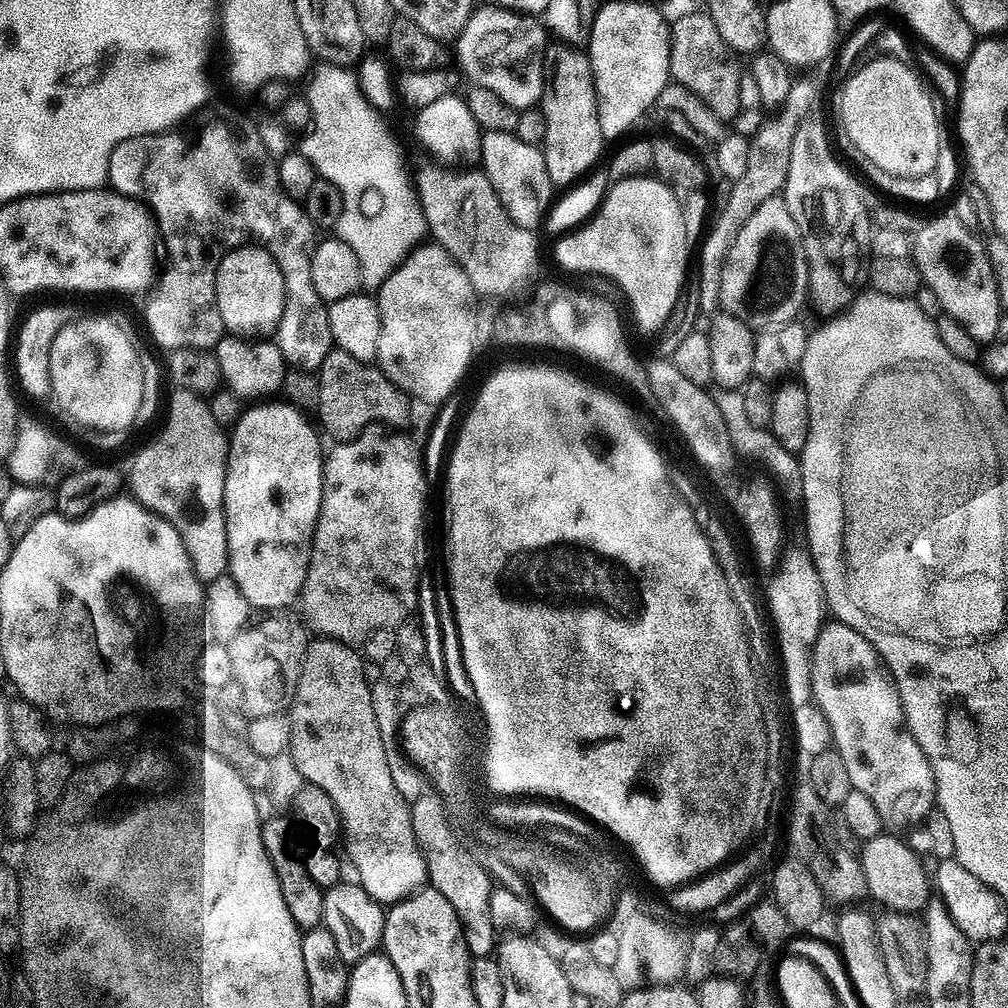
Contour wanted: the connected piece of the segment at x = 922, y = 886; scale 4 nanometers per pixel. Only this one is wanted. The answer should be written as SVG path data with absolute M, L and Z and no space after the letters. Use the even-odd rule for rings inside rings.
M881 834L863 841L859 849L860 868L864 871L864 886L867 895L872 895L885 909L893 912L920 914L930 903L930 876L924 873L924 864L916 852L896 834Z

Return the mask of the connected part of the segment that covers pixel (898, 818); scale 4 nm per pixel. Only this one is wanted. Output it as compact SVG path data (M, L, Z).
M825 623L814 642L812 700L824 711L830 722L835 751L842 754L842 762L846 762L846 770L850 770L853 789L866 794L866 798L874 802L885 829L912 828L923 820L927 821L937 807L934 770L930 770L930 762L926 754L922 754L918 742L908 733L900 691L896 689L896 684L888 669L884 667L880 655L866 638L862 638L862 634L858 634L844 623Z

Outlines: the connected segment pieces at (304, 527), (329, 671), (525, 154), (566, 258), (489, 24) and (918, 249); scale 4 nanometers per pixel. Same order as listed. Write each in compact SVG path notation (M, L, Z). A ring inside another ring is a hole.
M256 402L253 408L245 407L240 413L240 417L230 428L230 439L228 441L228 469L226 470L226 482L224 483L224 521L226 522L226 542L228 543L228 572L238 582L238 590L246 594L246 602L251 604L253 609L272 608L268 610L280 610L287 604L292 604L301 599L306 574L308 573L308 563L312 557L312 539L314 530L318 522L320 513L320 503L322 502L322 482L324 481L324 458L325 449L320 449L321 433L307 420L305 413L296 405L289 402L279 402L280 404L270 404L274 402Z
M316 638L309 643L290 705L290 754L304 781L330 794L330 802L334 802L340 815L346 844L348 840L348 856L356 867L355 879L378 903L391 906L425 887L428 871L414 838L409 801L398 794L390 778L390 766L386 766L386 750L382 750L382 734L378 734L378 722L374 722L374 706L370 706L370 687L363 674L363 664L361 653L353 645L327 638Z
M484 132L478 164L490 178L490 186L494 186L494 194L498 194L508 217L518 226L539 229L554 203L554 185L550 174L546 174L543 151L530 142L522 142L515 132Z
M645 174L643 176L635 176L634 178L626 178L625 180L615 181L604 193L604 199L600 202L600 207L592 213L590 219L581 224L579 228L561 235L556 240L557 244L557 265L564 267L568 272L597 272L600 276L609 276L622 291L628 295L628 300L632 303L632 312L636 315L636 320L648 332L656 332L668 320L668 315L676 308L676 299L680 296L680 287L684 284L684 275L688 272L688 252L690 246L686 242L686 222L682 222L682 206L678 206L678 198L674 198L674 194L661 182L655 175Z
M484 2L472 9L472 17L454 42L454 60L459 71L472 79L473 85L486 86L502 102L510 102L510 106L523 110L537 107L544 93L544 49L549 43L549 33L535 15Z
M955 214L936 216L929 224L922 225L916 236L914 232L912 257L916 260L922 284L938 296L943 315L954 318L954 322L962 322L981 346L991 345L998 337L1002 309L985 241L970 234Z

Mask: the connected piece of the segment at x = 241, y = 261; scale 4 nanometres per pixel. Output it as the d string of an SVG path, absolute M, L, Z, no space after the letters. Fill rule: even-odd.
M246 244L239 248L230 248L223 253L225 256L219 257L216 264L216 274L214 277L214 295L216 297L216 314L221 325L224 324L229 333L234 336L243 336L245 338L268 338L276 331L276 327L282 322L282 314L284 313L284 307L286 306L286 282L282 278L282 270L278 270L278 262L274 262L274 258L266 251L265 248L258 248L254 244Z

